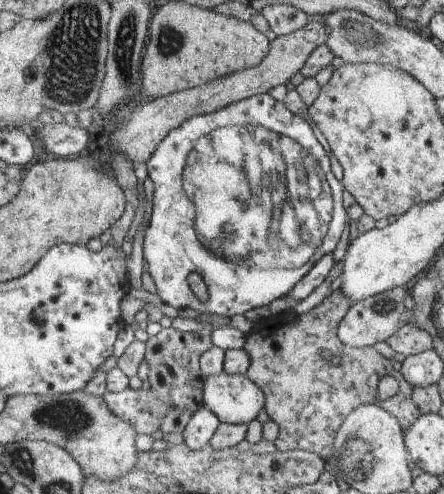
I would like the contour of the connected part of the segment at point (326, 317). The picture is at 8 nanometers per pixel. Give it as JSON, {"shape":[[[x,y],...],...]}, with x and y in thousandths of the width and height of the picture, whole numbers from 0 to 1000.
{"shape":[[[759,585],[725,609],[716,650],[667,642],[662,650],[622,658],[617,666],[604,670],[599,662],[577,666],[559,682],[550,704],[563,717],[565,741],[554,757],[597,791],[597,828],[606,844],[624,852],[631,862],[626,889],[617,895],[626,911],[700,913],[714,917],[730,933],[743,933],[752,921],[761,872],[779,852],[779,844],[811,822],[860,816],[851,804],[851,775],[856,763],[865,759],[896,759],[896,771],[905,779],[905,791],[896,800],[896,820],[910,824],[914,816],[919,832],[896,832],[896,848],[912,877],[955,838],[930,808],[932,781],[919,775],[903,751],[892,751],[892,745],[883,743],[883,725],[872,727],[865,719],[856,719],[840,700],[800,704],[766,686],[766,656],[797,615],[800,609],[784,595]]]}

